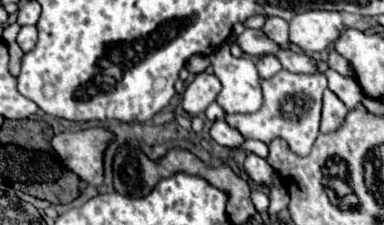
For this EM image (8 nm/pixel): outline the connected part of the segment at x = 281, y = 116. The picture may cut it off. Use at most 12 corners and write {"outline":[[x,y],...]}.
{"outline":[[282,69],[256,113],[226,115],[244,139],[308,155],[328,81]]}

